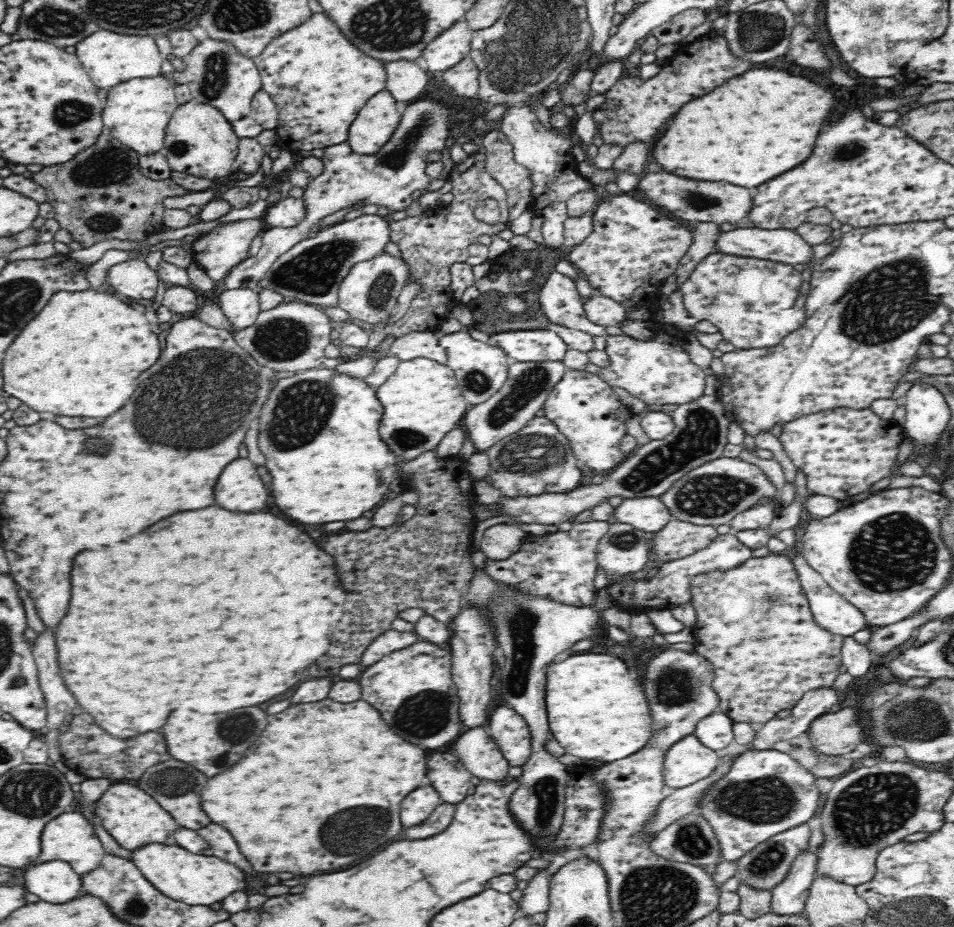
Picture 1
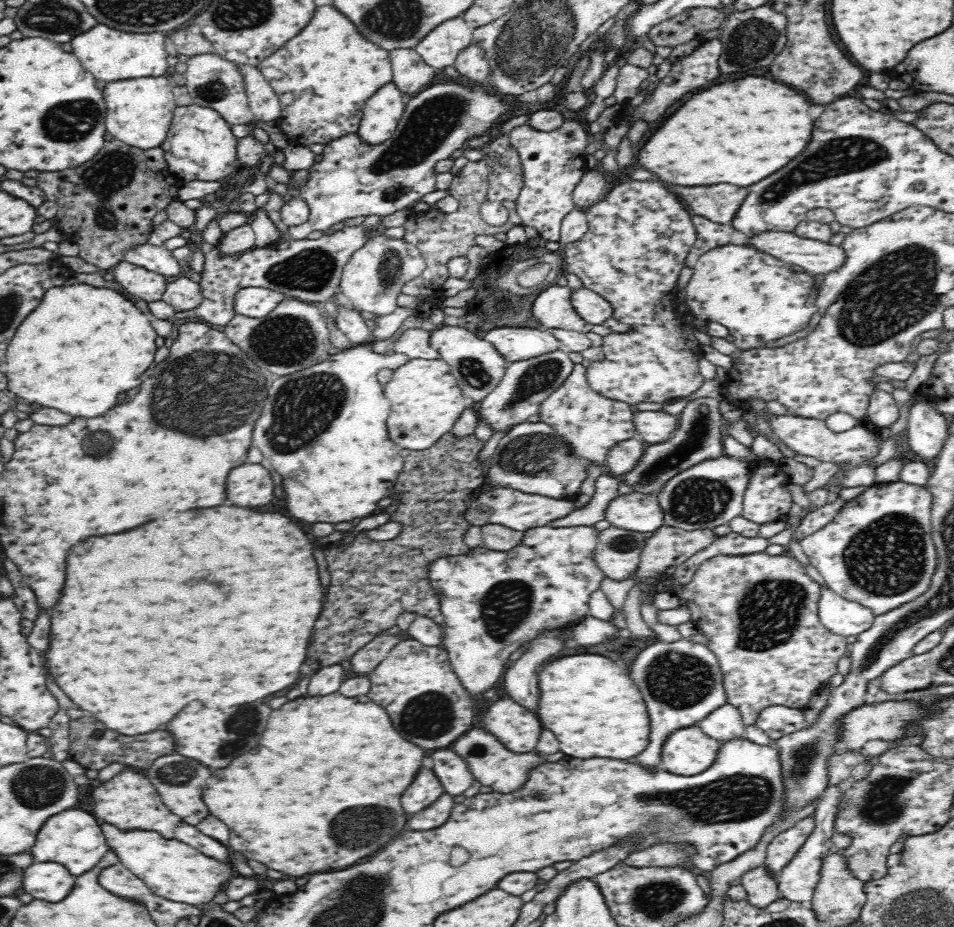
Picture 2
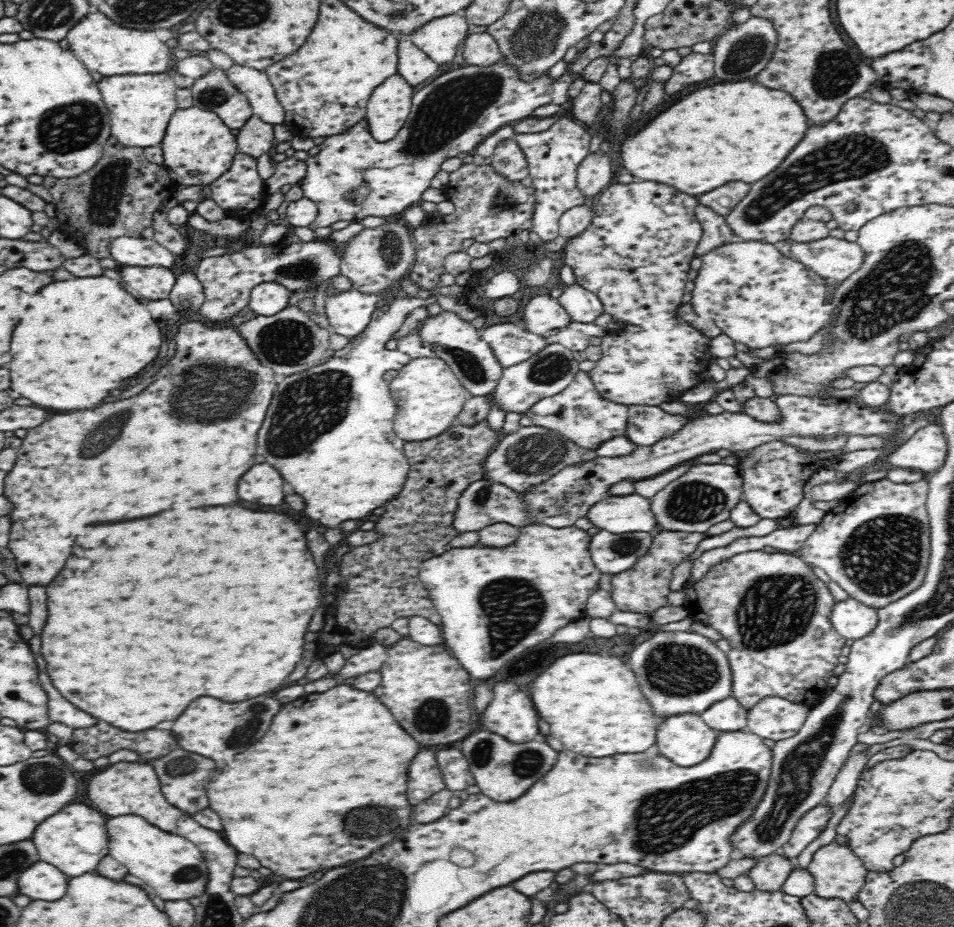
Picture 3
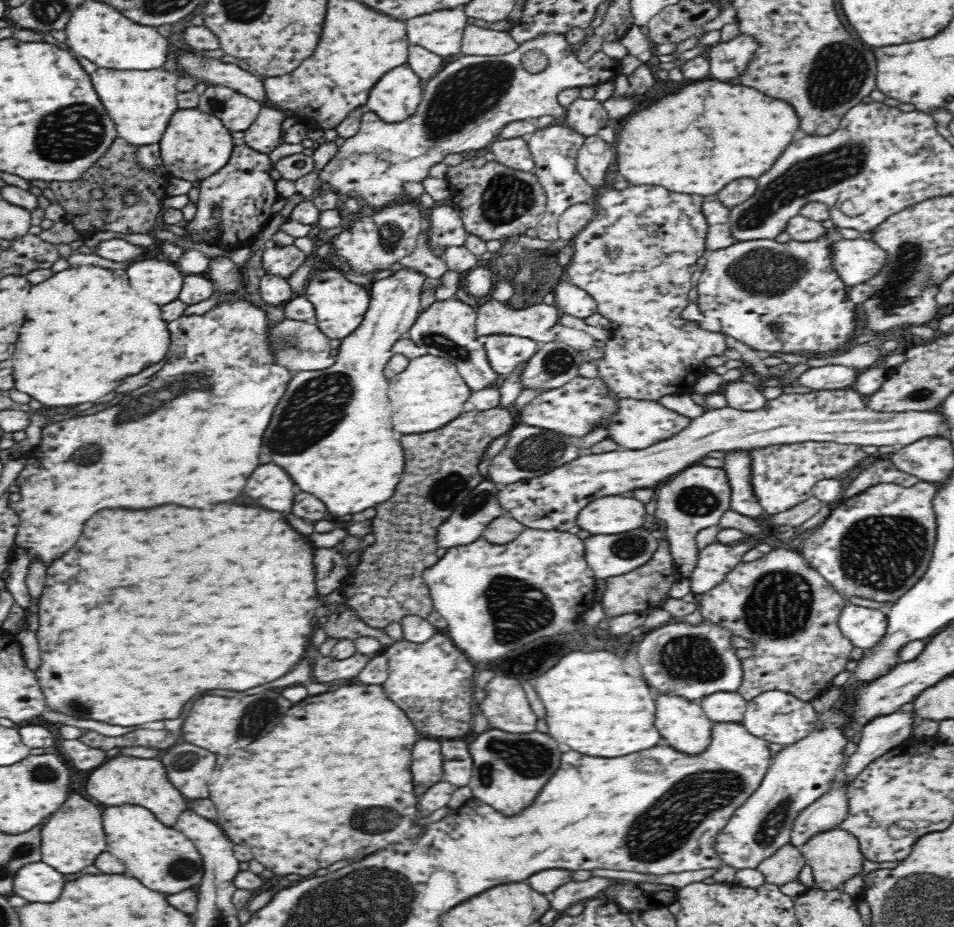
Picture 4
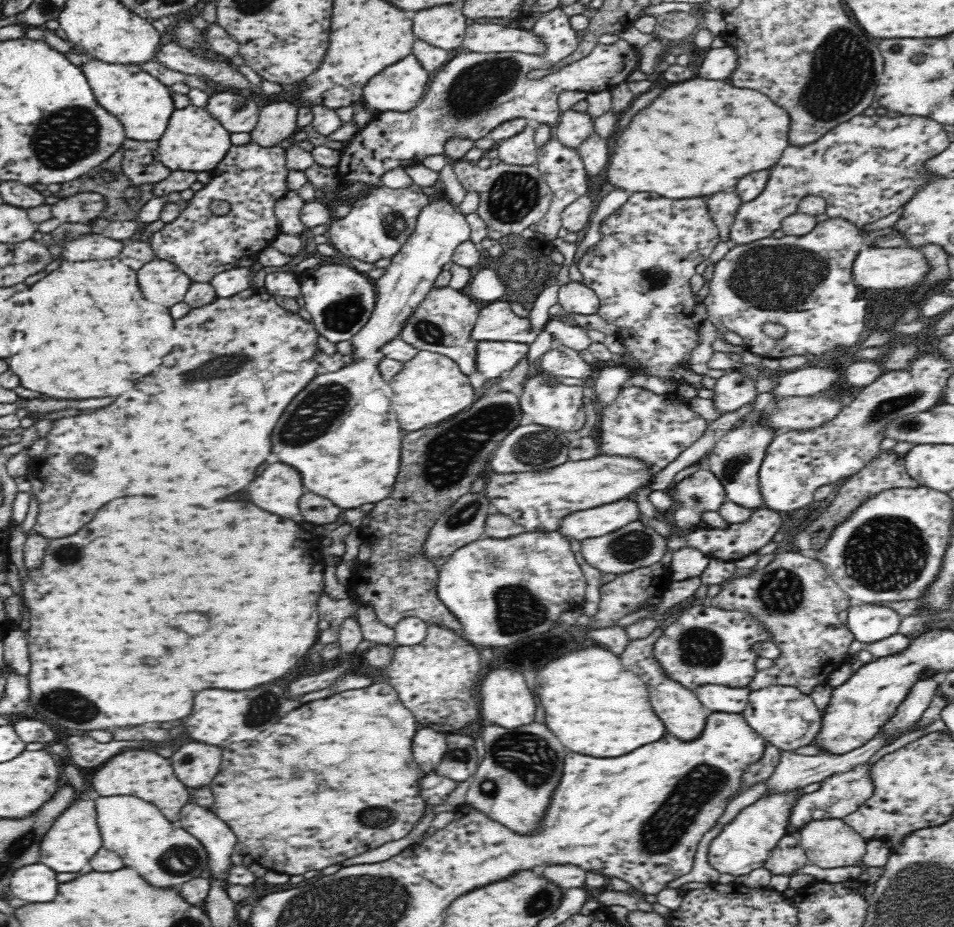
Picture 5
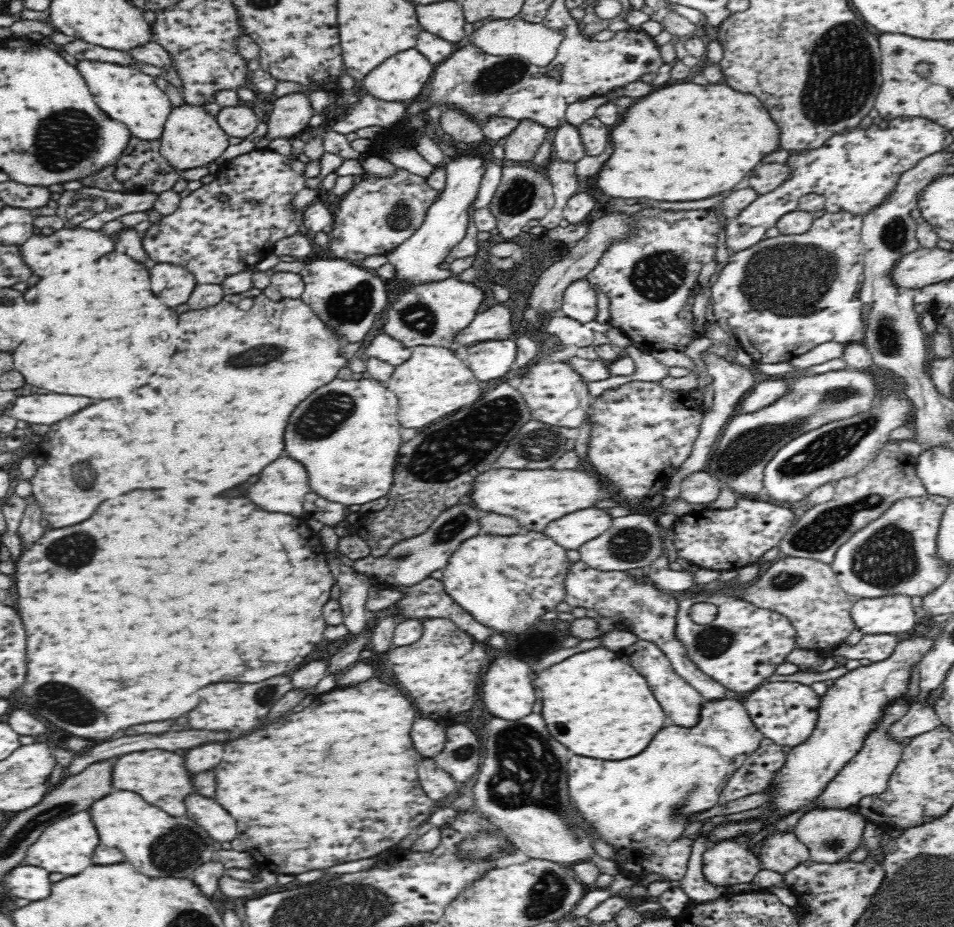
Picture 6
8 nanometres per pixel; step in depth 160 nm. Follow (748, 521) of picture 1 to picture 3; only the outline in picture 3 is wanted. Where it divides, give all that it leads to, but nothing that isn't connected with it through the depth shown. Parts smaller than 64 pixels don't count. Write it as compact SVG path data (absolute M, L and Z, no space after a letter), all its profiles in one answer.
M781 440L753 448L738 461L743 498L762 519L779 520L789 517L792 512L795 513L804 498L804 485L811 475L831 464L828 459L818 458L818 453Z

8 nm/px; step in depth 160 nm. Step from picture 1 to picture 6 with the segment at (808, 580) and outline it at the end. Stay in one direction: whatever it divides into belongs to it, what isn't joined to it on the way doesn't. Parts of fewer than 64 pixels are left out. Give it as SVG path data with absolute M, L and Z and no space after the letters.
M888 594L878 598L857 598L851 617L863 634L896 634L908 632L918 621L912 596Z

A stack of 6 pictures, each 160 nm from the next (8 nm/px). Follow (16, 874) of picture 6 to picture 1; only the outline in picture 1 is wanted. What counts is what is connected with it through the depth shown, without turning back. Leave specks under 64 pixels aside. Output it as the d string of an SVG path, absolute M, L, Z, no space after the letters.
M44 862L38 866L30 866L24 872L26 888L40 896L46 902L64 904L78 896L80 892L80 876L66 862Z

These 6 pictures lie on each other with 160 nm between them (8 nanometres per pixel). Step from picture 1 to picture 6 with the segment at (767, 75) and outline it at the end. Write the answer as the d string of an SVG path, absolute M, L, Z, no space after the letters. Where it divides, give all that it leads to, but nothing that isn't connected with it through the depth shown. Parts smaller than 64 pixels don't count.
M682 82L638 98L622 120L610 130L614 152L596 176L598 188L610 198L650 198L658 202L704 200L732 190L766 154L776 152L778 126L752 94L740 94L728 86L696 86Z

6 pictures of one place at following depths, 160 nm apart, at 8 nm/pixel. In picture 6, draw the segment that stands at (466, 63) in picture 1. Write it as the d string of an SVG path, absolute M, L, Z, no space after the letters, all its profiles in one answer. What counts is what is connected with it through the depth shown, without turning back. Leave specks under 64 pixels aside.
M521 17L486 20L484 26L472 34L472 44L494 56L518 56L536 66L546 66L556 58L563 40L561 33L551 30L543 23L528 22Z

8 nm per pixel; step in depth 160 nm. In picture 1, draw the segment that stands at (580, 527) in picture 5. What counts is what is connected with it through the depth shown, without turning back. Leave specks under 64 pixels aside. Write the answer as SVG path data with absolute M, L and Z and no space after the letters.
M655 496L626 498L614 509L613 517L618 523L632 525L644 532L656 533L672 519L661 498Z

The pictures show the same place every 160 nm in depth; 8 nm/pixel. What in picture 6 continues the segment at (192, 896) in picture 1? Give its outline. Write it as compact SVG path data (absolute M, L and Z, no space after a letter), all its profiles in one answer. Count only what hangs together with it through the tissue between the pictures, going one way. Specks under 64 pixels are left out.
M118 790L103 796L90 805L88 810L92 822L100 834L104 846L118 848L124 858L148 876L172 876L190 878L194 868L212 861L215 849L214 838L188 814L174 816L158 806L151 805L136 792Z

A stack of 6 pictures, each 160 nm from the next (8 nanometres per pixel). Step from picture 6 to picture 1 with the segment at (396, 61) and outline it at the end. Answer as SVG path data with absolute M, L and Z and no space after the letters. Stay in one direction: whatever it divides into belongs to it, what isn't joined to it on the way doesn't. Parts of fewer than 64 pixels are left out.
M386 89L378 91L350 125L348 144L356 154L374 154L390 140L400 119L394 95Z

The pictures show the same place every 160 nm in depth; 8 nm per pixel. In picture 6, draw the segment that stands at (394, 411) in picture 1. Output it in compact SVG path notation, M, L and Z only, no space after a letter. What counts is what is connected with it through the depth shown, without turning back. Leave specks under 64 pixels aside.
M413 346L410 358L396 366L392 378L382 385L398 396L398 420L404 428L422 428L444 420L458 408L472 404L482 396L478 380L466 362L444 346Z

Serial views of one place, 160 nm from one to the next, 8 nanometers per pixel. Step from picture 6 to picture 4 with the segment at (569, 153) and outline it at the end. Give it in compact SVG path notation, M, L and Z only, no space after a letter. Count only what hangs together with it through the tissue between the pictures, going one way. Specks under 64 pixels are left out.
M579 98L567 106L565 118L561 122L586 138L608 126L610 117L604 105L596 99Z

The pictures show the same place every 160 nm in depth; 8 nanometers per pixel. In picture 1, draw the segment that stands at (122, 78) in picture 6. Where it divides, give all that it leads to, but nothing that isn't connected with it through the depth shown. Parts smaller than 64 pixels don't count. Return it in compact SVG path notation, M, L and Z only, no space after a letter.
M170 76L132 78L112 86L112 90L108 92L102 120L112 130L114 138L136 150L139 155L152 154L162 148L164 130L168 126L172 112L178 108L174 86L170 84L170 80Z

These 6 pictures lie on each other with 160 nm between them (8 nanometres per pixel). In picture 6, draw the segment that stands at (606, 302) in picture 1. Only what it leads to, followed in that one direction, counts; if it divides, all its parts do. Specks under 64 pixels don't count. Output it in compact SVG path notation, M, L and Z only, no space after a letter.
M587 278L572 282L564 292L560 314L582 323L594 321L599 306L598 293Z

